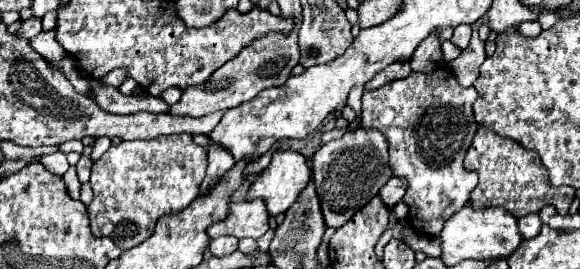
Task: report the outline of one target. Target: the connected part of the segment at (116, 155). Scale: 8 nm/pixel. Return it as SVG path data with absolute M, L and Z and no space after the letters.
M171 134L153 140L129 140L121 142L119 146L111 146L91 168L91 188L95 196L89 206L89 220L93 234L99 238L113 238L121 250L139 246L153 234L155 222L161 216L185 210L199 196L205 166L207 150L197 146L189 134Z

